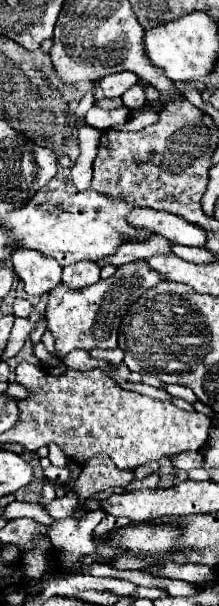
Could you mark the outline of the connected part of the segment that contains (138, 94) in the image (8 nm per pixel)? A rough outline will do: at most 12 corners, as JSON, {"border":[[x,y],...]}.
{"border":[[140,82],[122,96],[124,106],[142,108],[144,86]]}

